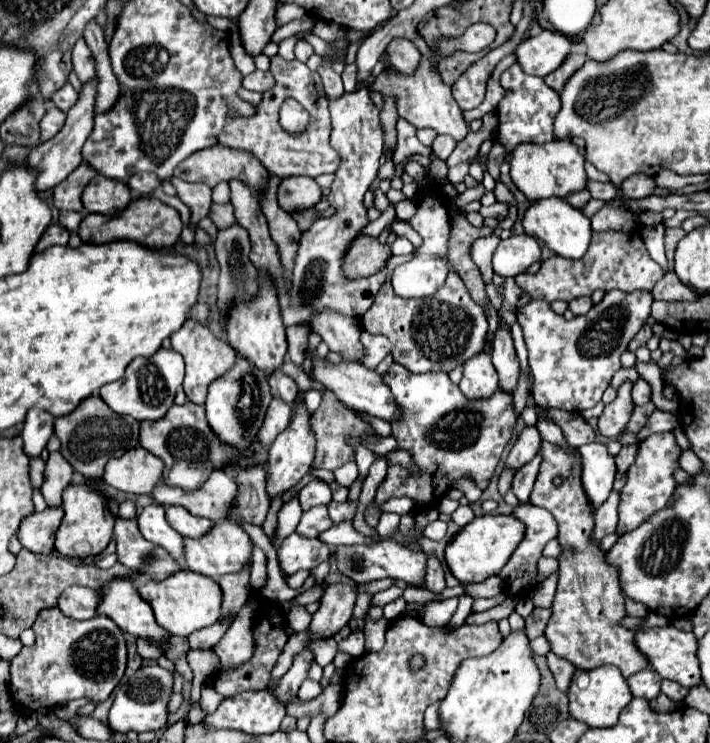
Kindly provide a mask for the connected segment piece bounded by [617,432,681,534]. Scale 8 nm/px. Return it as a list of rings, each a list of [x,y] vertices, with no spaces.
[[[673,432],[653,434],[645,442],[639,444],[637,460],[627,470],[627,484],[621,490],[621,516],[619,516],[619,526],[617,526],[619,534],[635,530],[655,510],[661,510],[669,502],[669,498],[673,496],[673,490],[675,490],[673,470],[677,468],[679,454],[681,454],[681,448],[677,446]]]

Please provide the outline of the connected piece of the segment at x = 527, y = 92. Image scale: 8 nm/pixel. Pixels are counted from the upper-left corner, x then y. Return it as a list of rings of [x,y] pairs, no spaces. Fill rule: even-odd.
[[[513,64],[501,74],[501,86],[505,88],[505,96],[501,98],[497,106],[497,118],[499,118],[499,132],[497,140],[505,144],[507,152],[513,152],[513,148],[521,142],[549,142],[553,140],[553,118],[561,108],[559,94],[551,90],[543,78],[527,76],[521,66]]]

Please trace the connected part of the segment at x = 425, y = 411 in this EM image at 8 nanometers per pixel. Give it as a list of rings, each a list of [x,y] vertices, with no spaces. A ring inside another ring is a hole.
[[[393,364],[383,380],[391,388],[403,412],[401,420],[393,424],[393,436],[397,438],[401,450],[411,452],[415,464],[421,468],[421,476],[413,478],[409,470],[401,466],[389,466],[385,480],[377,488],[375,500],[367,506],[367,524],[373,529],[377,527],[381,516],[377,506],[393,496],[409,496],[417,502],[417,508],[421,510],[427,506],[435,508],[443,494],[451,488],[453,480],[459,476],[471,476],[477,486],[485,490],[517,422],[513,396],[497,388],[497,394],[489,398],[469,400],[459,392],[459,386],[449,380],[449,374],[413,374],[401,364]]]

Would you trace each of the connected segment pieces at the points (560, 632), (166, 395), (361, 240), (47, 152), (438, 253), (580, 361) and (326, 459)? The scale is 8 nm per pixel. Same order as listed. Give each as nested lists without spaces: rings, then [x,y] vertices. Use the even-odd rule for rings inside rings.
[[[541,442],[539,454],[543,458],[541,470],[537,474],[537,492],[531,492],[531,504],[545,508],[553,514],[559,526],[557,540],[561,544],[561,556],[559,556],[559,584],[557,594],[553,600],[553,616],[547,624],[545,636],[551,642],[551,652],[555,652],[559,658],[569,660],[575,668],[581,670],[593,670],[603,664],[613,664],[621,670],[625,678],[649,668],[649,660],[641,654],[641,650],[635,646],[635,634],[633,630],[617,626],[617,622],[625,616],[625,596],[621,592],[619,584],[619,570],[617,566],[609,564],[605,558],[605,552],[599,548],[599,542],[591,540],[593,534],[593,508],[589,506],[589,498],[585,498],[585,488],[581,486],[581,456],[577,448],[561,448],[553,446],[551,442]]]
[[[159,348],[149,358],[135,358],[127,366],[125,376],[121,380],[101,386],[99,394],[107,402],[107,406],[117,414],[129,414],[135,420],[159,420],[173,406],[175,392],[183,382],[183,374],[185,366],[181,354],[177,354],[175,350]]]
[[[359,236],[347,252],[343,270],[349,278],[373,276],[387,266],[387,260],[391,256],[393,254],[389,244],[381,244],[373,236]]]
[[[97,80],[89,82],[83,86],[79,102],[67,112],[67,122],[65,126],[57,132],[55,138],[41,142],[39,146],[35,146],[29,156],[27,156],[27,168],[31,168],[37,178],[35,178],[35,190],[37,192],[45,192],[55,188],[59,182],[63,182],[79,164],[81,164],[81,146],[87,140],[87,136],[93,130],[93,100],[95,100],[95,88],[97,88]]]
[[[427,194],[419,198],[417,214],[409,220],[413,230],[423,238],[423,244],[413,250],[413,258],[407,264],[401,264],[393,272],[393,288],[395,294],[403,298],[423,298],[431,296],[447,278],[449,266],[447,266],[447,250],[449,250],[449,236],[451,236],[451,216],[447,214],[447,208],[443,202],[427,200]]]
[[[611,290],[589,310],[589,314],[575,316],[573,320],[555,314],[549,304],[541,300],[533,300],[519,308],[517,318],[529,352],[529,368],[533,376],[531,392],[535,404],[545,410],[565,412],[593,408],[601,400],[613,374],[621,370],[619,358],[647,320],[651,302],[653,298],[649,292],[623,294]]]
[[[331,390],[323,392],[323,400],[319,410],[311,416],[311,432],[315,434],[315,460],[313,460],[313,468],[325,468],[325,470],[337,470],[341,468],[345,462],[355,460],[355,448],[347,442],[349,438],[359,440],[359,444],[363,444],[365,436],[373,436],[375,430],[373,426],[359,418],[353,410],[349,410],[349,406],[345,406],[343,402],[337,402],[337,396]]]

